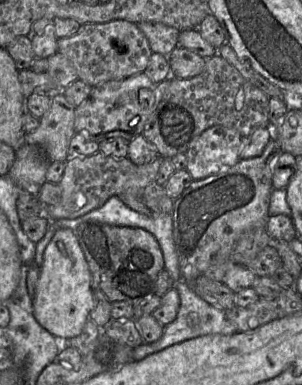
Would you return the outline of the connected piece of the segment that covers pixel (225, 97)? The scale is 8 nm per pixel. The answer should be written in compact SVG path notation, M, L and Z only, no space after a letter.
M219 54L205 58L203 71L191 79L178 79L170 76L167 80L167 89L156 108L145 123L142 136L151 142L160 156L170 159L173 156L185 153L190 145L206 129L222 125L237 130L242 137L249 135L256 128L271 127L269 122L269 96L246 80L239 71L229 64Z

